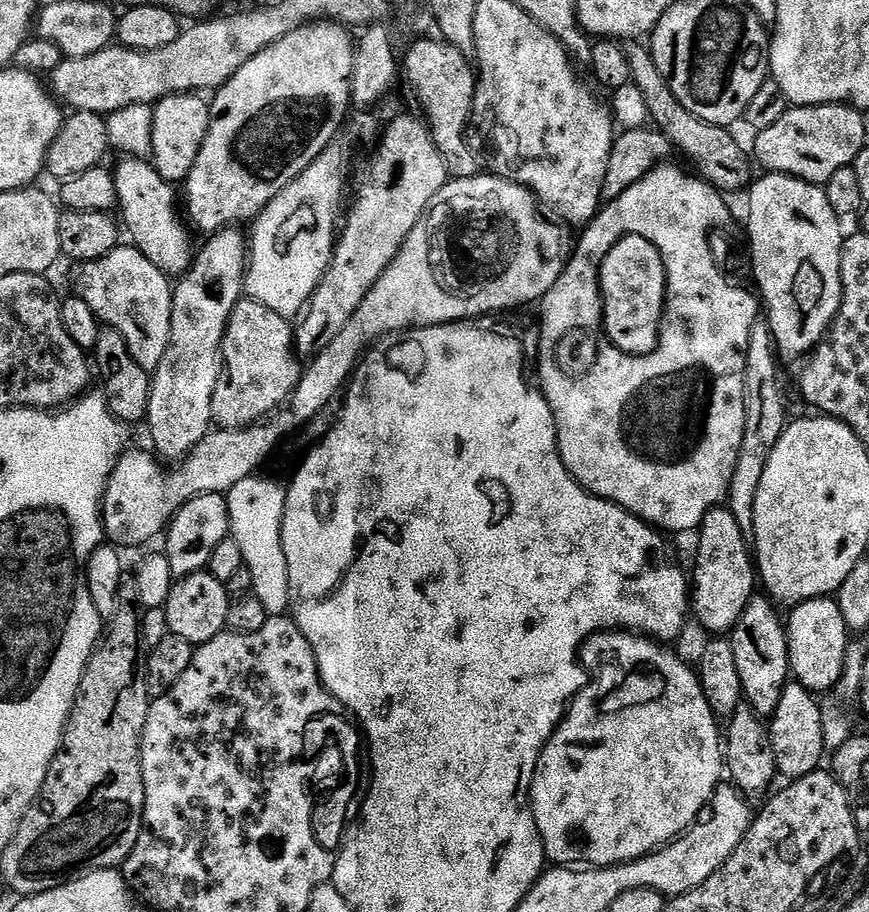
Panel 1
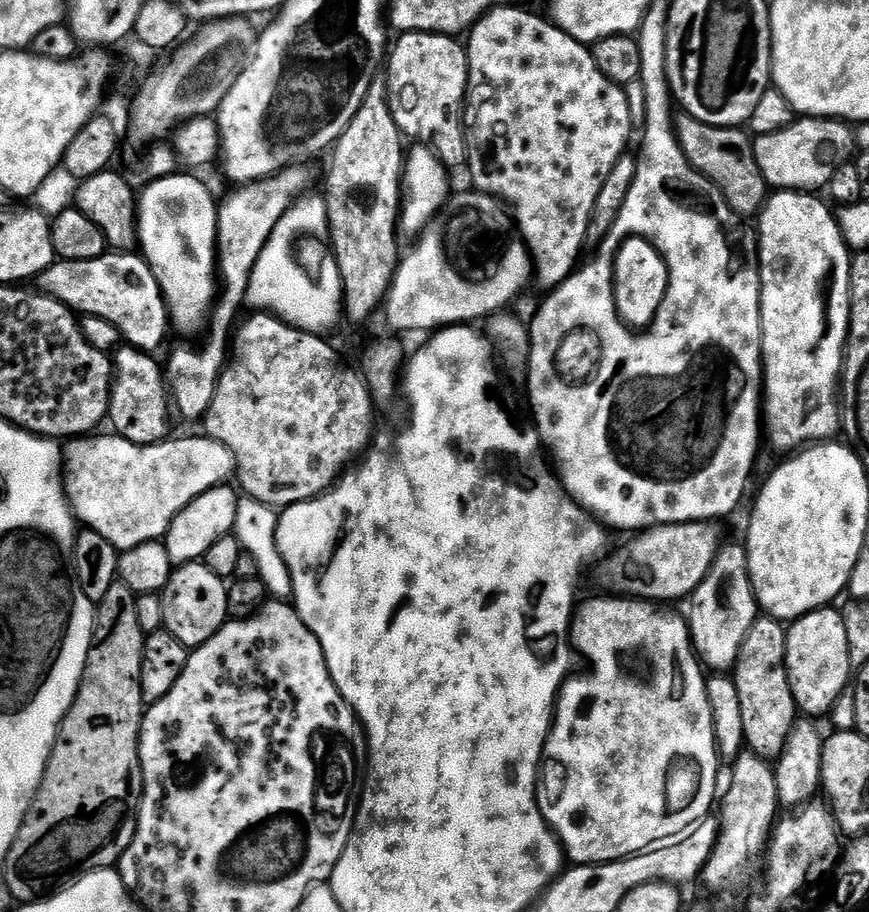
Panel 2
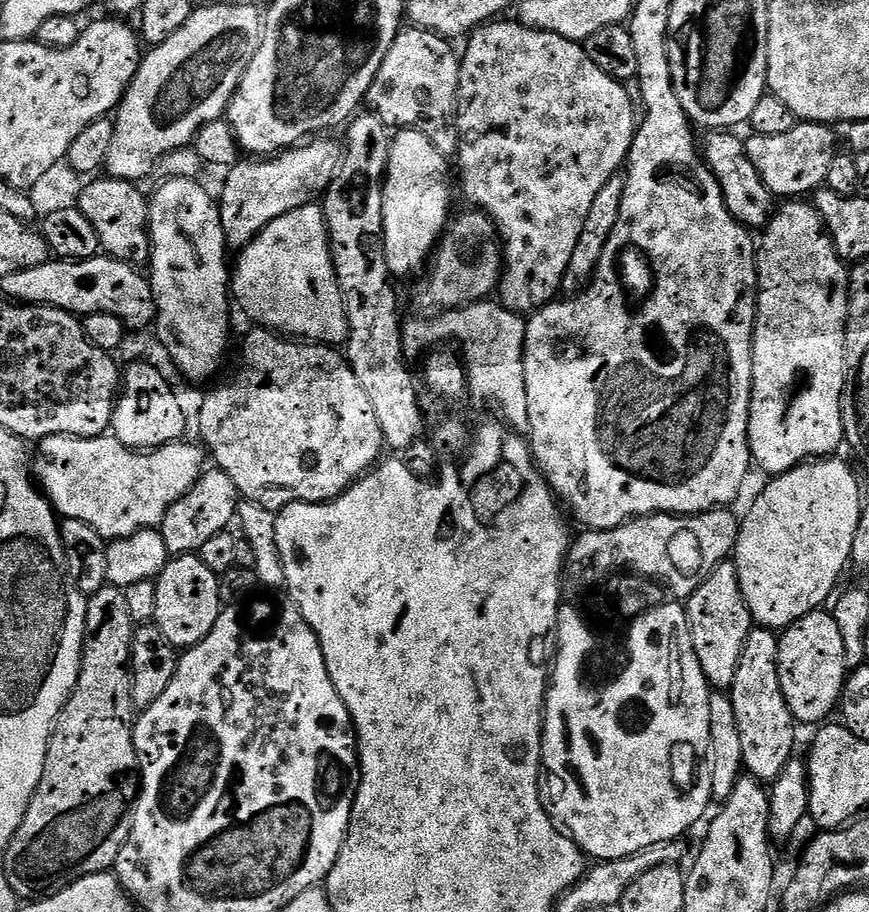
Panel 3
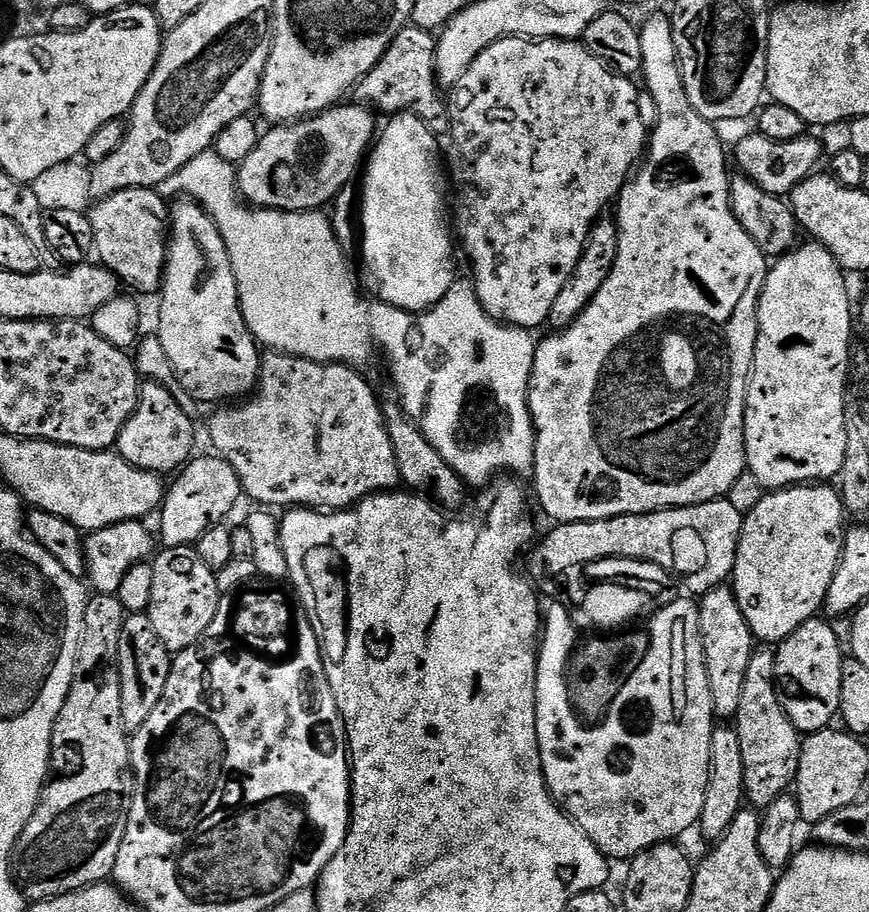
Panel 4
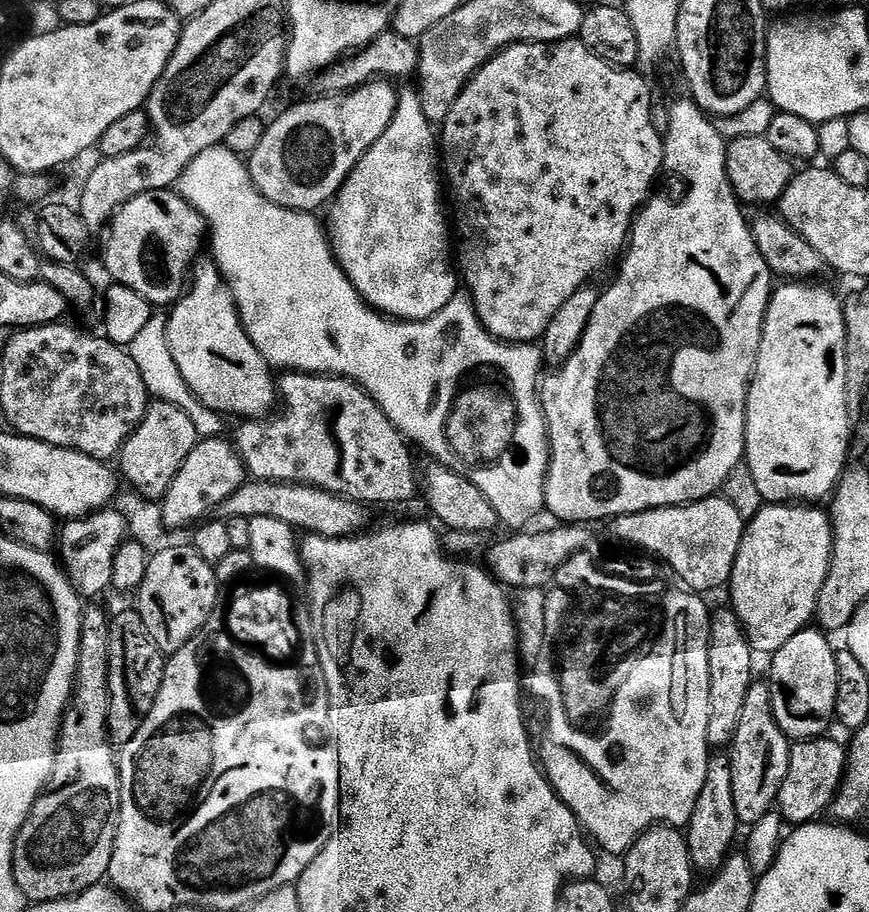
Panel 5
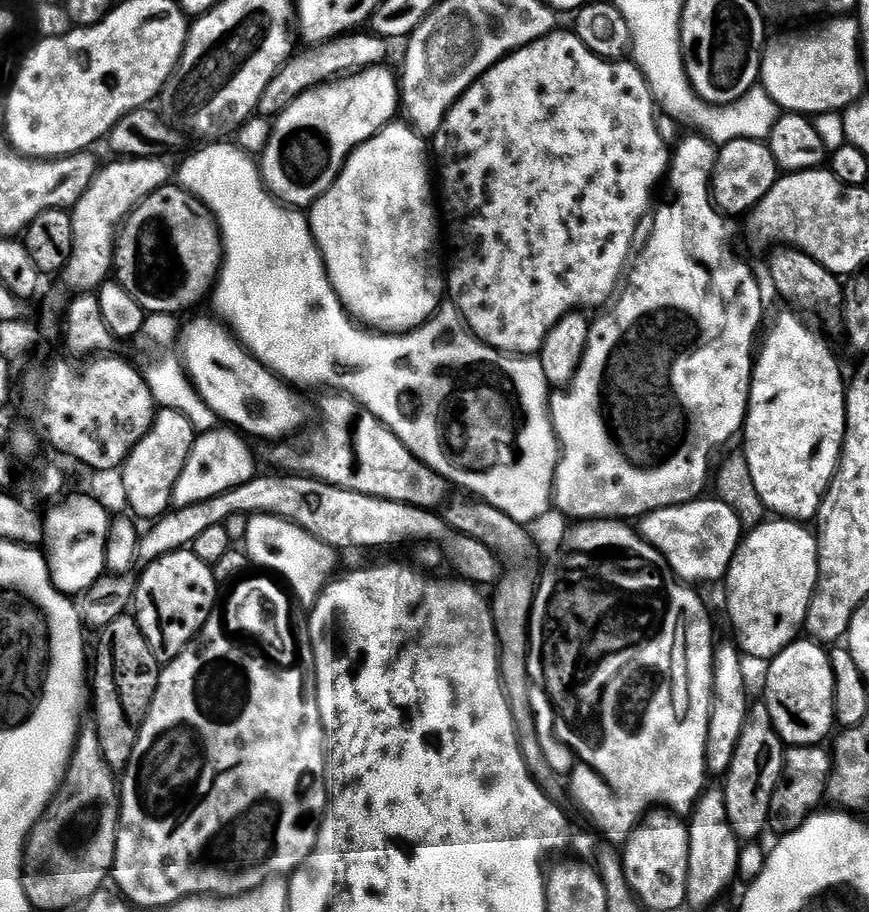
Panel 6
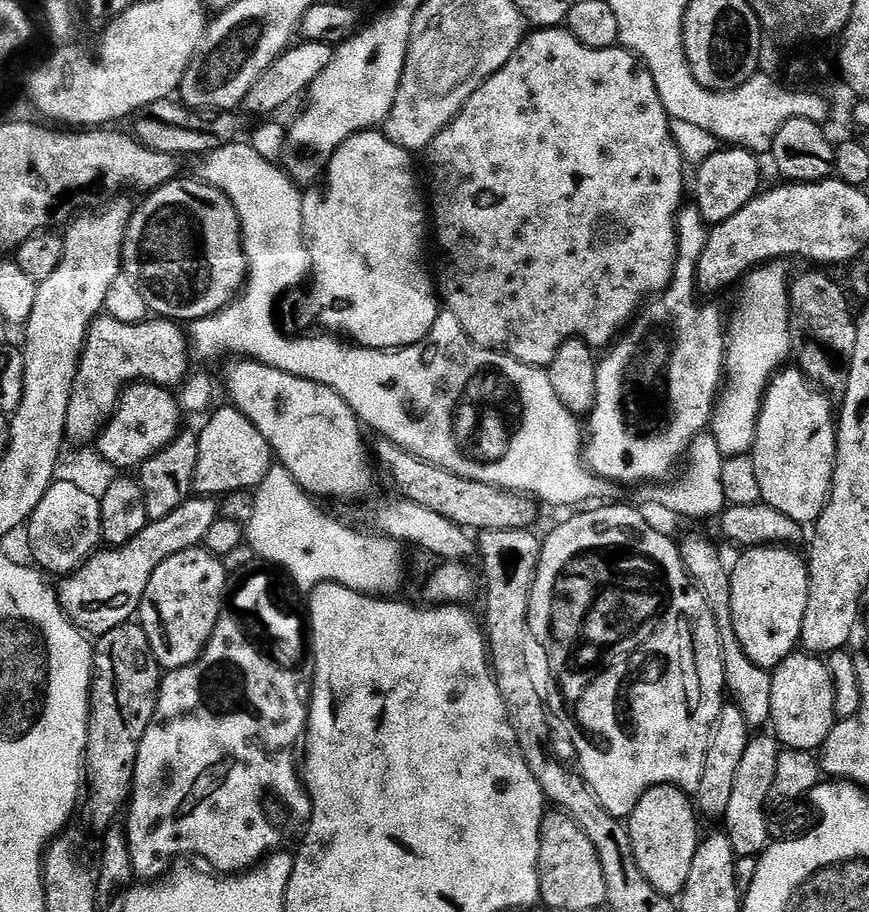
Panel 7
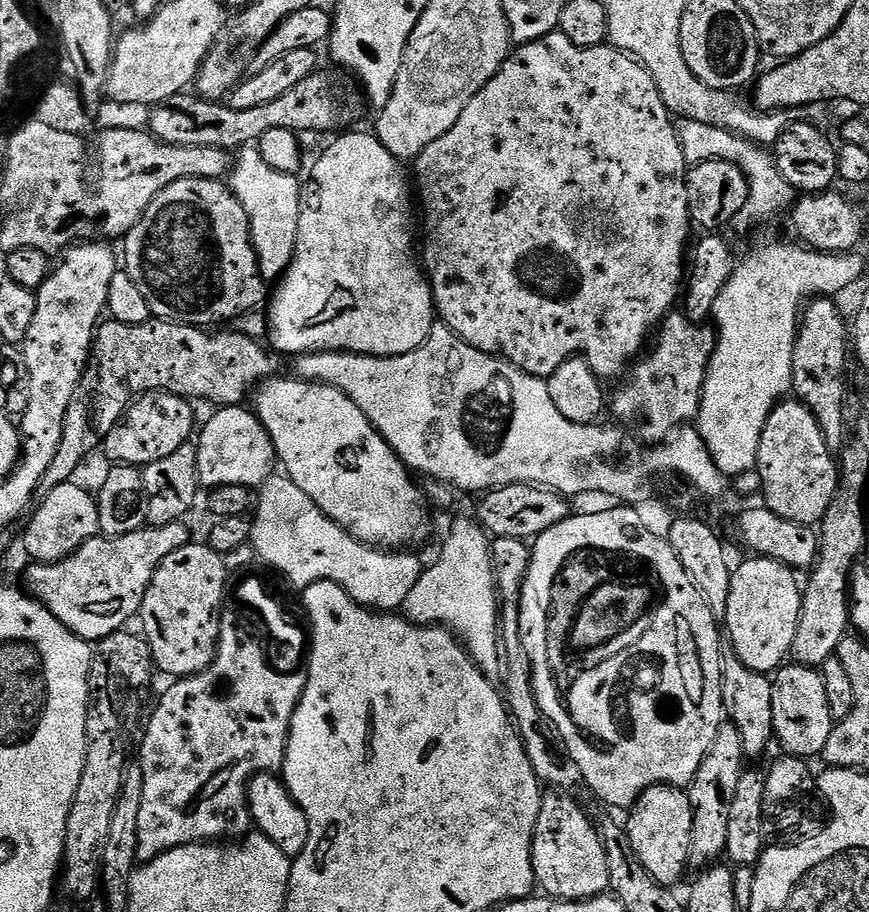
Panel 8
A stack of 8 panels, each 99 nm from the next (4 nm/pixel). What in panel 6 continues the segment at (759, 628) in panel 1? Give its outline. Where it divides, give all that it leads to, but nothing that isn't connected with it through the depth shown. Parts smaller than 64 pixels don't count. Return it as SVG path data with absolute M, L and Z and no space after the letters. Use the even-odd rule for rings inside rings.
M756 702L749 707L746 726L742 726L742 738L738 738L738 750L734 750L732 765L728 767L722 780L724 797L726 798L726 814L730 818L730 826L736 839L741 842L756 842L768 828L770 814L770 798L774 798L774 790L780 784L780 776L784 773L784 753L786 745L776 733L774 722L770 718L770 710L763 702Z

